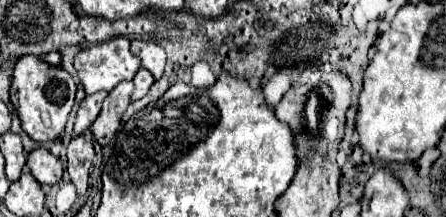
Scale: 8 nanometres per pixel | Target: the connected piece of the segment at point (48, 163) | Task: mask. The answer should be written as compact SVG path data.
M37 147L29 153L27 157L27 165L33 173L33 177L39 181L39 183L47 183L47 185L55 185L61 181L61 175L63 175L63 165L59 161L59 157L55 157L53 153L49 153L47 149L43 147Z

